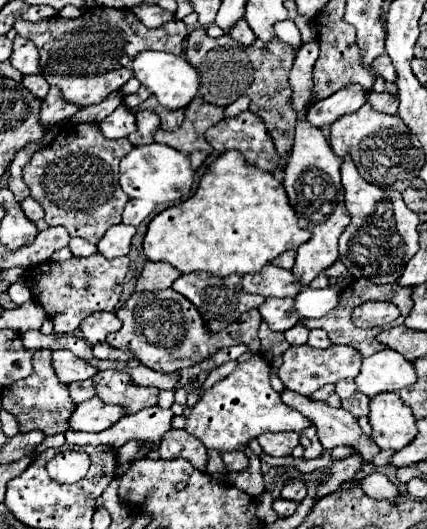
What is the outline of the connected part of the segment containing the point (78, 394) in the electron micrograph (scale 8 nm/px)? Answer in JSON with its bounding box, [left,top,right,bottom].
[69,380,95,404]

